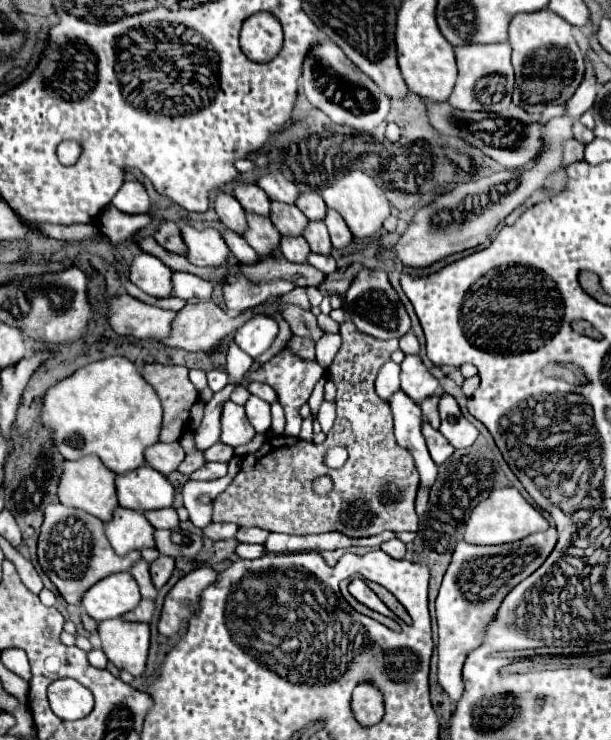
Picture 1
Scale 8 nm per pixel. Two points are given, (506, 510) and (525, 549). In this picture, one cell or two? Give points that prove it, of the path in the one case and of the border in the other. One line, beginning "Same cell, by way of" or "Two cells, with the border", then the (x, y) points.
Two cells, with the border (464, 540), (473, 545), (502, 545), (520, 541), (533, 533), (546, 531), (551, 523)

